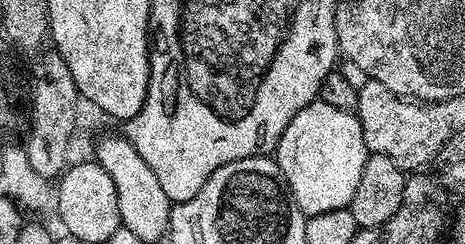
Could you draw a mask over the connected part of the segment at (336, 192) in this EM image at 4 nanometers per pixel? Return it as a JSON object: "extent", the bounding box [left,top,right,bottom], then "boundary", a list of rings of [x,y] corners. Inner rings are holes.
{"extent":[274,99,369,217],"boundary":[[[319,99],[302,107],[290,119],[274,150],[274,160],[280,164],[292,198],[308,217],[322,215],[322,211],[349,208],[369,156],[362,123],[355,112],[330,107],[330,103]]]}

